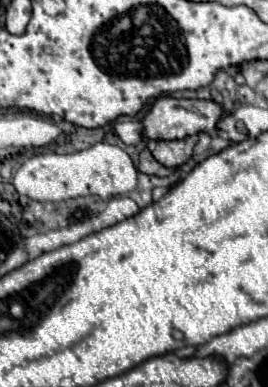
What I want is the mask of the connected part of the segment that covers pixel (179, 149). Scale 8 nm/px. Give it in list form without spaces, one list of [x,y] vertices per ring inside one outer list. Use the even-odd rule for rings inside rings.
[[[194,135],[180,141],[154,141],[150,149],[152,149],[154,159],[162,163],[164,167],[178,167],[190,159],[196,143],[198,143],[198,137]]]

